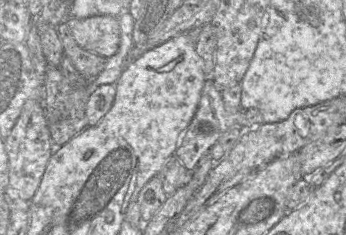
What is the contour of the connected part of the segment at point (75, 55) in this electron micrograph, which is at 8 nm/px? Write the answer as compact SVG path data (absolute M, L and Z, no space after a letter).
M66 21L60 23L56 29L64 49L64 56L71 60L74 68L87 82L96 78L105 68L108 59L80 48Z

